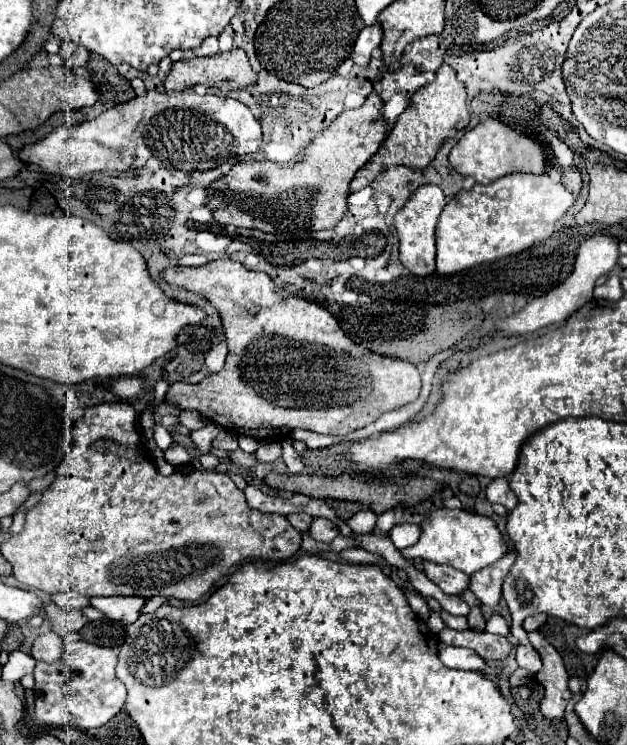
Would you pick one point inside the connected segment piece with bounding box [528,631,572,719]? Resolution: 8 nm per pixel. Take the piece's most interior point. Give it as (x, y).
(554, 678)

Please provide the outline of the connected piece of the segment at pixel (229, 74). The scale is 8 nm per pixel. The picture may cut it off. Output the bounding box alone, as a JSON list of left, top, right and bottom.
[164,51,256,93]

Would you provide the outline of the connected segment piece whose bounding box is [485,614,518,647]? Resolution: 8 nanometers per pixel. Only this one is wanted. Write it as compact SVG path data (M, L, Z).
M498 614L492 615L492 619L486 623L485 627L486 631L490 631L490 633L498 633L498 635L504 635L504 637L508 637L508 641L516 647L518 645L518 641L512 637L512 633L510 633L510 627L508 627L508 623L502 619L502 616Z

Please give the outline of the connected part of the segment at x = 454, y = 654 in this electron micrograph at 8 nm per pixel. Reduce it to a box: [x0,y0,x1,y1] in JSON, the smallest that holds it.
[440,643,484,671]

